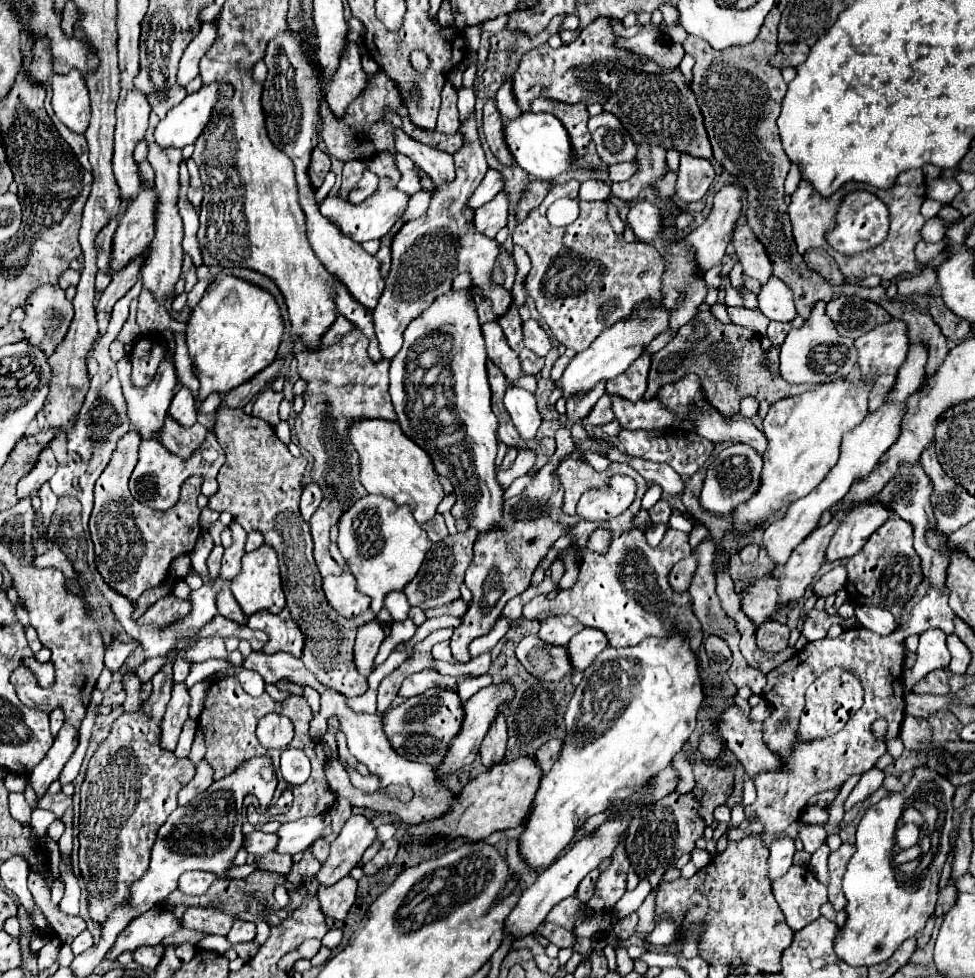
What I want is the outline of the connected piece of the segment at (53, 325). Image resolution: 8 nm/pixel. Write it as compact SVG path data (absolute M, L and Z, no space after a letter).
M42 285L24 303L26 317L20 321L24 341L36 345L50 357L62 343L74 317L72 303L56 285Z

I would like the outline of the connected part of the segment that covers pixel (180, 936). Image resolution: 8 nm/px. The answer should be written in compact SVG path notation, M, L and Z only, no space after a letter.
M184 928L166 937L161 942L161 944L167 946L167 945L179 945L182 943L190 943L196 946L198 942L200 942L204 937L207 936L208 936L207 934Z

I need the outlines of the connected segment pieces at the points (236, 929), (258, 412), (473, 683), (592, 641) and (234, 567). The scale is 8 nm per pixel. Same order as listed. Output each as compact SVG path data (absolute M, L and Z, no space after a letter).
M234 921L230 933L226 935L226 939L232 943L232 945L238 945L238 943L248 943L252 941L256 935L256 927L252 923L246 923L246 921Z
M270 387L264 389L264 391L258 393L256 399L254 399L252 415L258 417L258 419L264 419L266 423L270 423L270 425L276 427L276 425L280 423L280 419L278 419L278 405L280 405L282 399L284 399L282 393L272 391Z
M482 675L482 677L466 677L462 681L458 681L458 697L462 697L462 703L468 701L474 693L478 693L482 687L490 685L492 677L490 675Z
M590 627L582 629L566 645L568 657L572 661L572 669L574 671L584 671L604 647L608 647L608 641L606 641L606 635L602 631L590 629Z
M230 523L230 529L232 529L232 545L224 549L224 557L222 557L222 571L220 571L220 577L224 579L232 579L238 575L240 571L240 563L242 563L242 557L244 557L244 543L246 543L246 531L238 525L238 523Z

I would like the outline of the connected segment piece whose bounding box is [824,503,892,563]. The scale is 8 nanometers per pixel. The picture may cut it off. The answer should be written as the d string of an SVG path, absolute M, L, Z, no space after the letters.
M864 503L862 507L856 507L830 537L824 563L834 563L856 555L870 533L874 533L874 529L878 529L888 517L892 517L892 511L880 503Z

